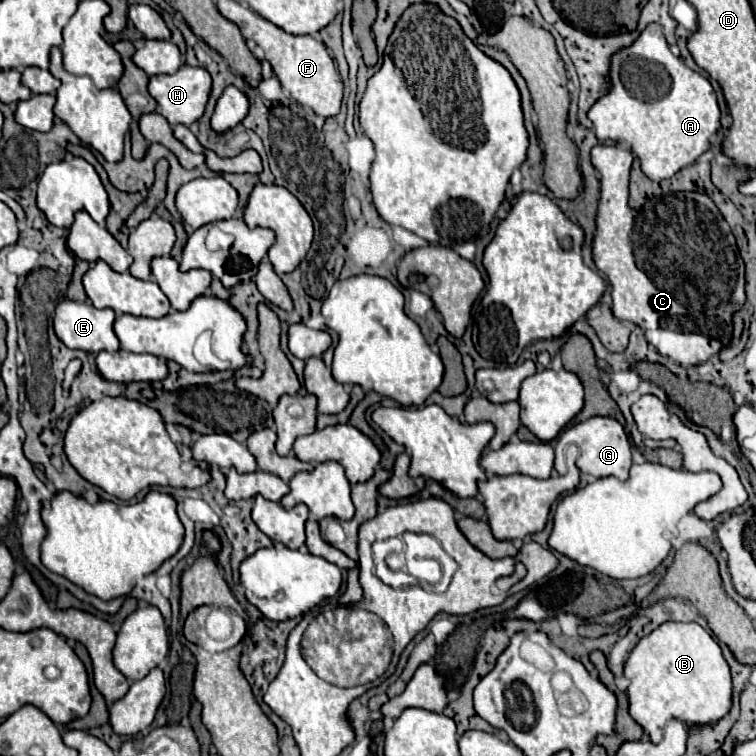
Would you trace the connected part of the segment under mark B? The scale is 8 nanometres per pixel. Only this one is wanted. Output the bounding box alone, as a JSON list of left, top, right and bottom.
[625,622,733,744]

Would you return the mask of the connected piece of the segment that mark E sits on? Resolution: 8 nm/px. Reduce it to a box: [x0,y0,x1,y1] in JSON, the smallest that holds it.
[55,300,119,352]

